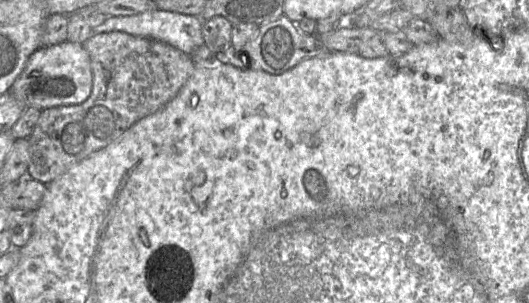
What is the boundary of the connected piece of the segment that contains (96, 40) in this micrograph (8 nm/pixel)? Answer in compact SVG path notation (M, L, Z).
M125 32L93 34L82 45L91 60L90 96L81 104L42 110L28 138L30 164L27 176L44 184L112 143L140 119L164 107L195 69L191 56L170 44Z

